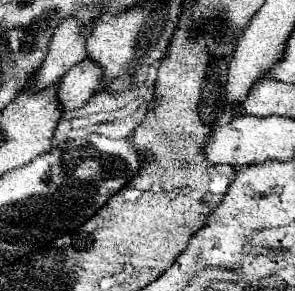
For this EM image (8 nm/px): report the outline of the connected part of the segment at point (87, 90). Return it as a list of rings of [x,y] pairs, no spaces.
[[[82,61],[74,65],[58,83],[58,103],[64,113],[84,107],[90,97],[100,89],[100,71],[94,69],[92,61]]]

